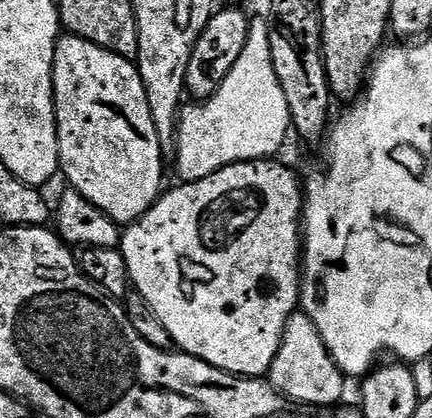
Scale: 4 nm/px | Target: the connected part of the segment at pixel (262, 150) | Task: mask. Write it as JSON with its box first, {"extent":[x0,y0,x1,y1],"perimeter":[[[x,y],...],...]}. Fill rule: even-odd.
{"extent":[174,19,292,183],"perimeter":[[[258,19],[252,21],[252,29],[248,33],[248,38],[246,39],[246,51],[242,51],[242,55],[238,59],[238,63],[234,63],[234,71],[230,71],[230,75],[226,75],[226,79],[222,83],[222,87],[218,87],[218,91],[209,99],[209,101],[201,101],[199,103],[188,103],[183,106],[180,110],[180,119],[176,127],[176,156],[174,158],[174,164],[176,164],[176,169],[180,172],[180,181],[187,183],[189,181],[197,181],[198,179],[206,179],[206,175],[214,175],[214,171],[218,171],[222,167],[226,167],[227,165],[233,165],[234,163],[242,163],[243,161],[263,161],[265,159],[272,159],[277,156],[276,153],[279,151],[280,148],[284,145],[284,140],[287,139],[288,133],[290,137],[290,130],[292,129],[292,120],[290,119],[290,107],[286,103],[286,95],[282,95],[282,83],[278,83],[278,75],[274,75],[274,59],[270,59],[270,35],[268,34],[268,22],[267,20]]]}

